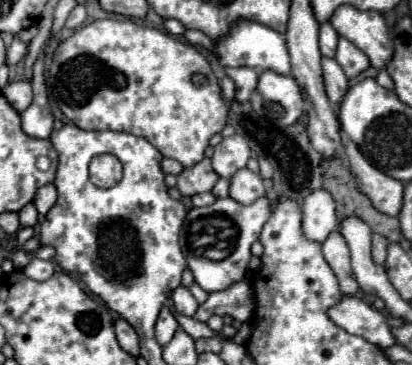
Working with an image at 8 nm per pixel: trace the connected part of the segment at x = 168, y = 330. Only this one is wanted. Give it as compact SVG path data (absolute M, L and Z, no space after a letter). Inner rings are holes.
M163 307L159 313L159 319L157 319L157 325L155 325L155 339L159 341L159 345L167 345L171 341L171 337L175 335L177 327L179 327L179 323L175 321L171 309Z

